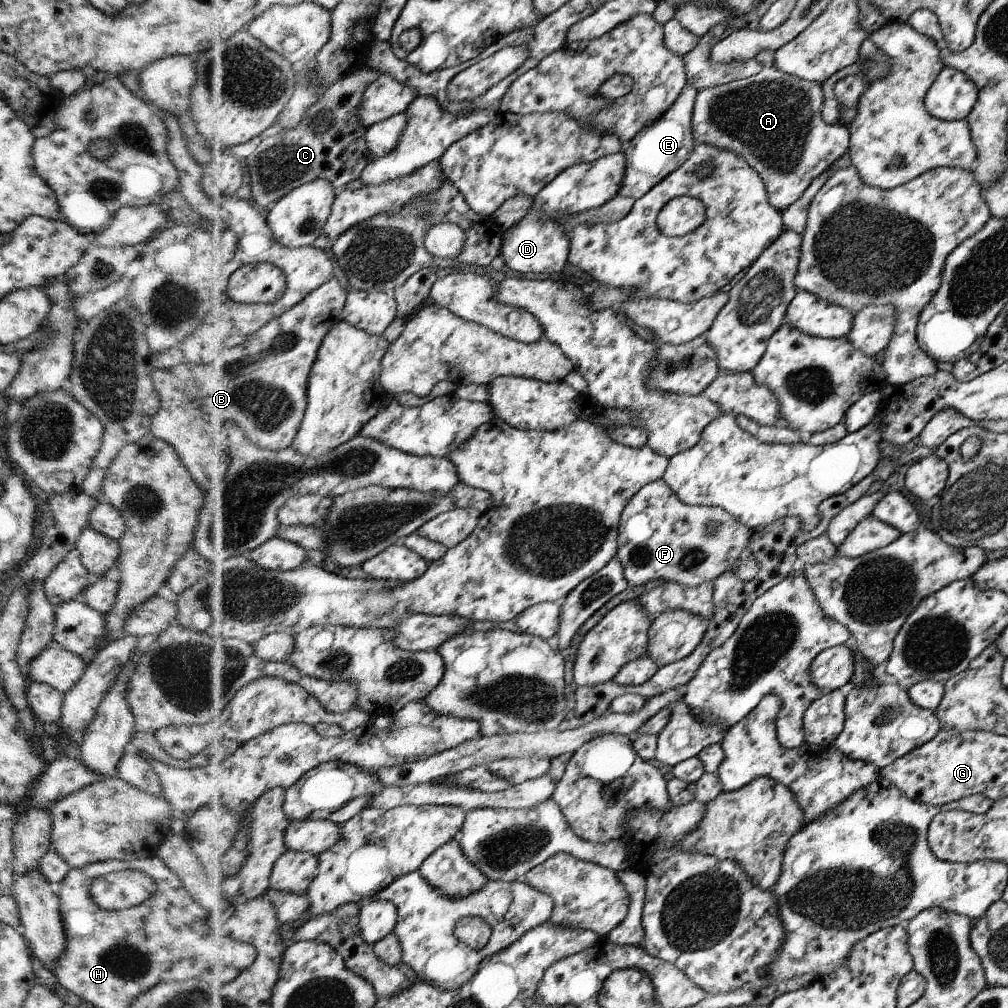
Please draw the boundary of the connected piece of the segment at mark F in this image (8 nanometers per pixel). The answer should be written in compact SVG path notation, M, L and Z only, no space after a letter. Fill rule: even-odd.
M662 478L640 489L623 510L618 538L619 548L615 557L623 564L623 573L630 586L640 586L659 579L664 582L677 582L682 586L700 586L704 582L714 583L716 578L730 570L740 580L750 582L760 570L754 554L748 550L751 536L752 529L738 522L732 514L728 514L722 508L684 503ZM712 520L718 520L720 526L710 532L708 526Z

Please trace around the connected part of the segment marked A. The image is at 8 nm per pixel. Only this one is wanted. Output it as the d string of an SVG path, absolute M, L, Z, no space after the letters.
M773 65L765 66L758 74L714 88L706 88L697 94L692 117L695 142L714 146L718 150L728 150L745 158L766 184L770 204L782 213L807 192L812 181L822 176L850 149L851 134L848 126L828 123L823 118L823 106L822 84L784 73Z

